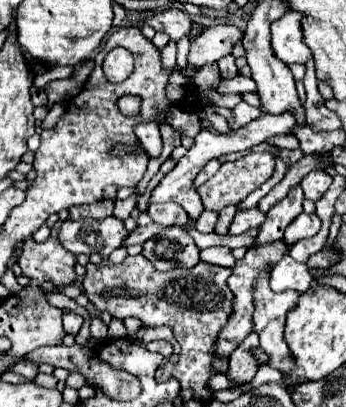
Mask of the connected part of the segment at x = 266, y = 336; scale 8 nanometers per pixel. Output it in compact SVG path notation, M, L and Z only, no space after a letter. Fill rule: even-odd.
M260 274L256 282L256 310L254 310L254 332L260 336L260 348L268 354L268 364L284 374L294 370L294 358L286 346L284 326L286 314L294 308L298 292L276 294L268 286L268 274Z

